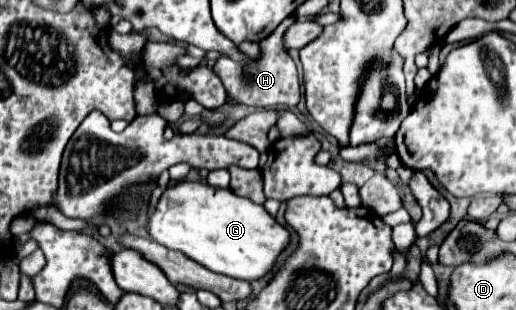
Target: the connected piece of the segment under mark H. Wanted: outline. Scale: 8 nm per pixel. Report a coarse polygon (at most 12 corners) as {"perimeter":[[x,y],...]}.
{"perimeter":[[287,17],[259,43],[251,65],[221,57],[227,95],[253,107],[293,107],[300,78],[281,37]]}

